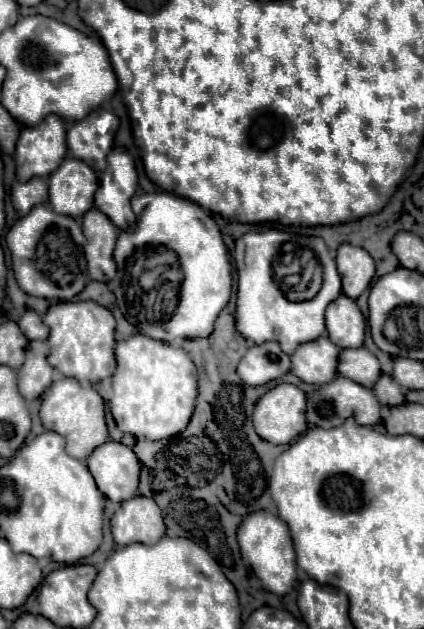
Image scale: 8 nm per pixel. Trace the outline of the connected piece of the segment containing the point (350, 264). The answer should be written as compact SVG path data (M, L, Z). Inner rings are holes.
M342 244L338 248L336 266L342 278L342 292L352 300L356 300L370 286L370 280L374 278L372 256L364 248L352 244Z

